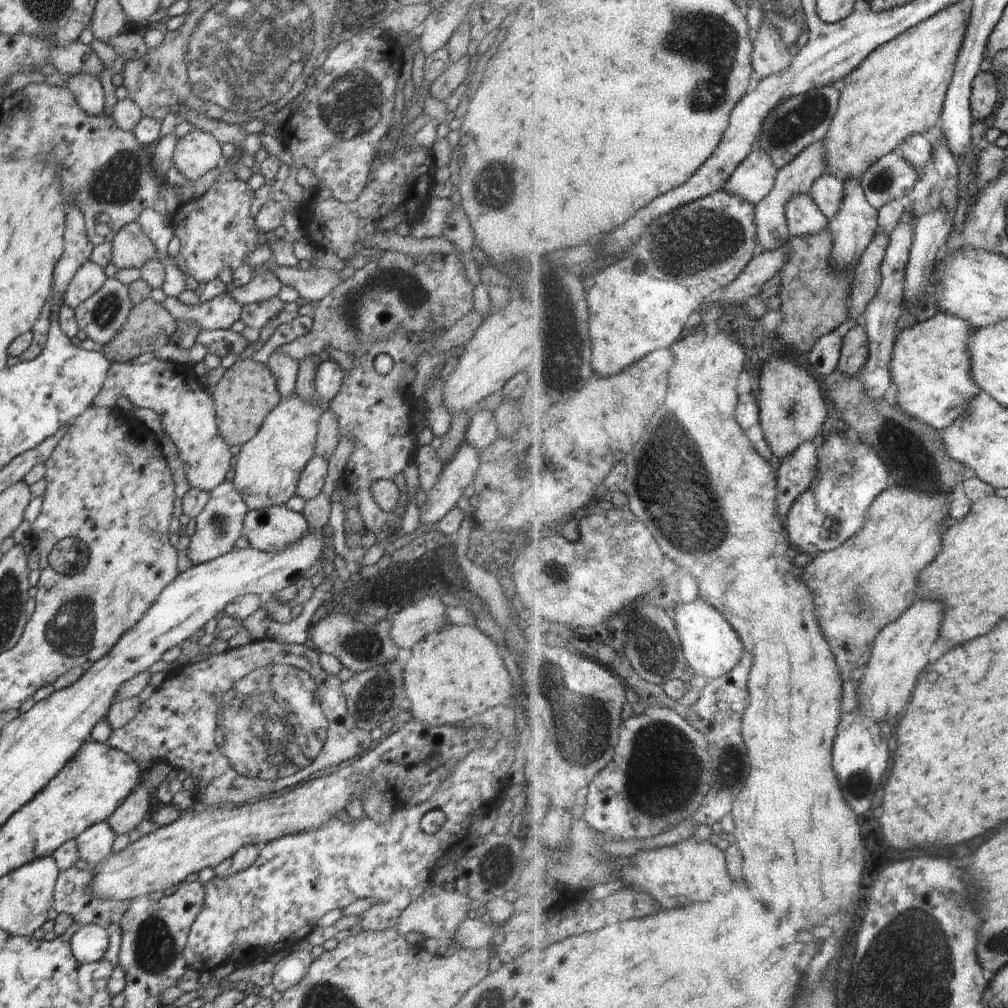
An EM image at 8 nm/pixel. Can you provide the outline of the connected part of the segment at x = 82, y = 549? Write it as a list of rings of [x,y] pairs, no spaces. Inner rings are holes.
[[[68,538],[58,542],[48,556],[50,567],[62,576],[84,573],[89,562],[88,546],[79,539]]]

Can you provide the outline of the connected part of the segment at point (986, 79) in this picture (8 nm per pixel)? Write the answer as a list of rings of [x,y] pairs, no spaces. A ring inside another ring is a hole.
[[[982,71],[974,82],[973,98],[971,99],[971,106],[973,109],[973,116],[975,121],[984,122],[984,120],[988,120],[992,114],[996,114],[995,111],[998,110],[996,104],[998,104],[998,100],[1000,100],[1000,96],[998,96],[998,94],[1001,93],[1002,86],[998,84],[998,77],[995,76],[995,73]]]

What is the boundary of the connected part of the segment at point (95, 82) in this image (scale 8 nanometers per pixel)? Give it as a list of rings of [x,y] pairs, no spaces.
[[[91,73],[70,75],[64,88],[75,97],[79,108],[82,108],[89,115],[104,113],[104,88],[95,75]]]

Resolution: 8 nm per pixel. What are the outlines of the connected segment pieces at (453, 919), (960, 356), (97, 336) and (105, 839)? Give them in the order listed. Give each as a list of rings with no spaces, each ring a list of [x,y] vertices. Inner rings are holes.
[[[431,885],[417,900],[414,900],[398,918],[395,930],[402,936],[416,932],[426,939],[435,938],[448,942],[458,933],[462,922],[468,919],[467,911],[470,910],[471,900],[460,894],[443,890]]]
[[[935,311],[930,318],[901,330],[893,353],[891,372],[892,382],[898,387],[896,402],[907,414],[944,432],[971,408],[972,402],[983,392],[971,372],[971,337],[977,328],[962,318]]]
[[[107,278],[96,294],[75,309],[75,320],[88,339],[104,347],[119,335],[133,306],[129,286]]]
[[[106,822],[88,828],[75,839],[80,859],[92,866],[100,863],[112,853],[116,837]]]

